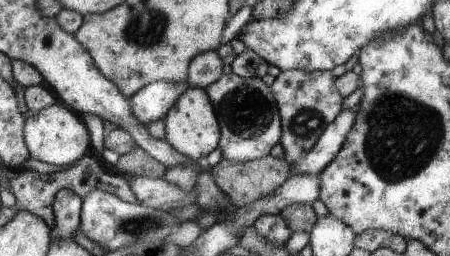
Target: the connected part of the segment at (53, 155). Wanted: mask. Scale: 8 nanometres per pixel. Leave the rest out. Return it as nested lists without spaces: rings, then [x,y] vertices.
[[[59,100],[42,111],[30,113],[24,133],[31,157],[42,161],[42,163],[51,163],[58,167],[71,166],[74,161],[78,161],[86,155],[84,151],[90,145],[88,129],[84,127],[82,119],[74,111],[70,111],[70,108],[66,109],[64,103]]]

